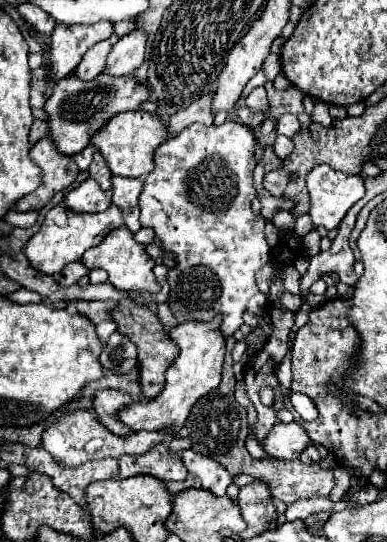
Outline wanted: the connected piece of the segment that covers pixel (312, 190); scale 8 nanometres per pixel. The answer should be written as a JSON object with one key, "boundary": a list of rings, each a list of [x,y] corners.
{"boundary":[[[327,164],[315,166],[309,174],[307,174],[307,188],[309,188],[309,216],[315,228],[323,226],[327,230],[335,230],[339,226],[339,222],[343,220],[343,216],[347,214],[347,210],[365,194],[365,186],[363,186],[363,178],[361,176],[349,176],[343,172],[337,172],[333,168],[329,168]]]}

